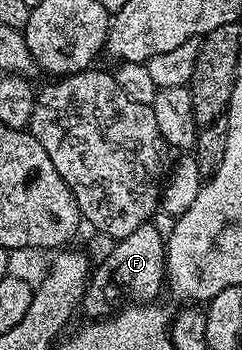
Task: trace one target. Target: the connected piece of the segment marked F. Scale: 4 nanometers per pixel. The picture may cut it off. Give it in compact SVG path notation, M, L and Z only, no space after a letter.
M148 223L137 227L137 231L130 232L124 238L116 240L111 246L111 254L100 265L94 266L87 283L87 290L83 296L82 312L88 313L88 318L102 319L110 317L116 312L119 301L119 289L132 289L138 300L151 303L165 285L165 258L167 247L164 230L159 230L155 223Z

